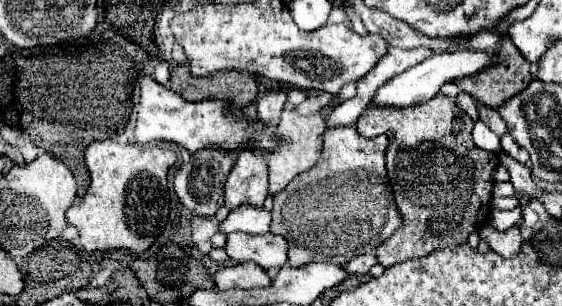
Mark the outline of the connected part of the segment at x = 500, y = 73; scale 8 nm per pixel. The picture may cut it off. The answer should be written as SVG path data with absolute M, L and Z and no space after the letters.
M504 35L502 39L498 55L502 61L482 71L482 75L472 75L454 81L464 93L472 95L478 103L494 109L506 103L506 99L524 91L532 81L530 63L522 59L522 53L518 51L518 47L514 47L508 35Z

